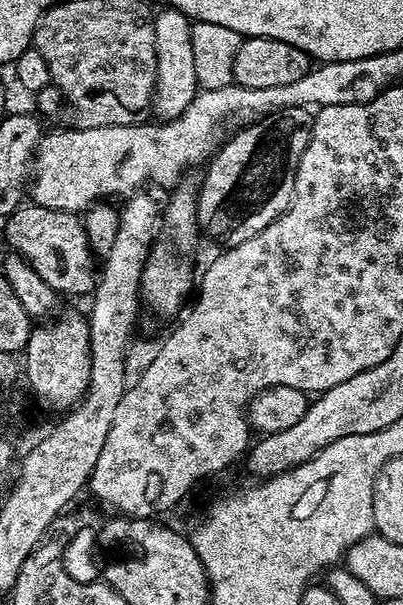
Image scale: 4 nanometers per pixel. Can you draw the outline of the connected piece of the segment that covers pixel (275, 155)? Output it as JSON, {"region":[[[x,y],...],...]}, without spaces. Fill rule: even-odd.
{"region":[[[284,108],[282,112],[272,112],[269,116],[262,116],[260,120],[245,126],[242,132],[237,132],[221,149],[216,149],[213,161],[208,161],[209,169],[205,172],[205,181],[202,182],[201,188],[197,192],[197,222],[202,233],[205,232],[213,240],[218,240],[221,246],[232,246],[239,242],[247,242],[247,238],[255,238],[264,228],[271,226],[271,222],[275,222],[289,208],[289,203],[293,197],[295,190],[295,174],[299,166],[299,158],[303,158],[303,150],[307,150],[307,142],[311,138],[311,130],[313,129],[314,113],[307,108]]]}

